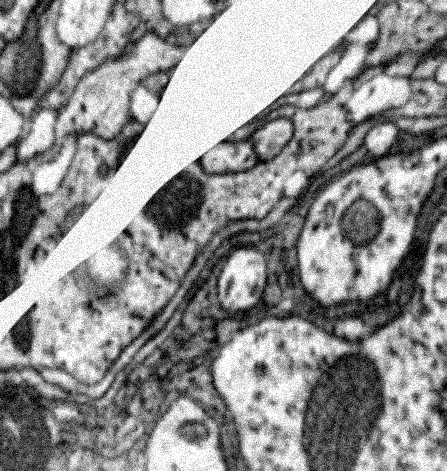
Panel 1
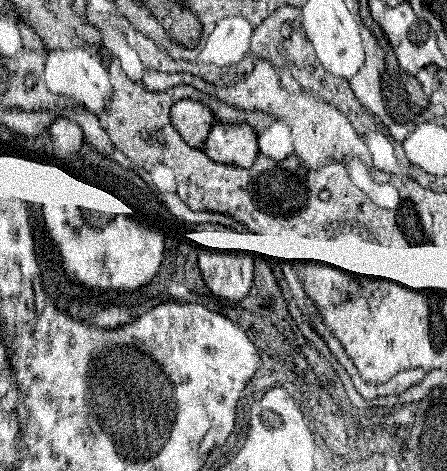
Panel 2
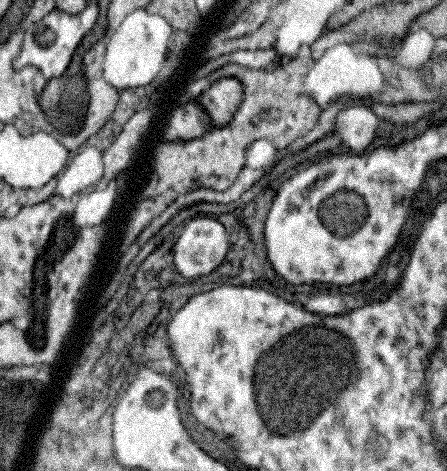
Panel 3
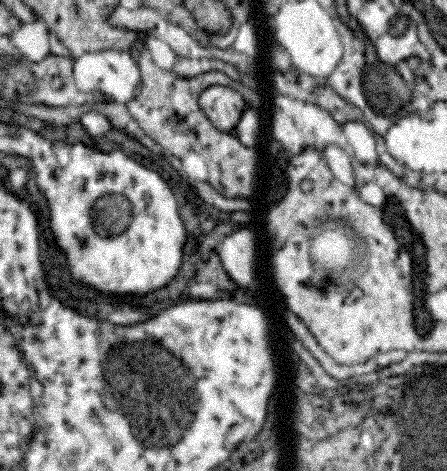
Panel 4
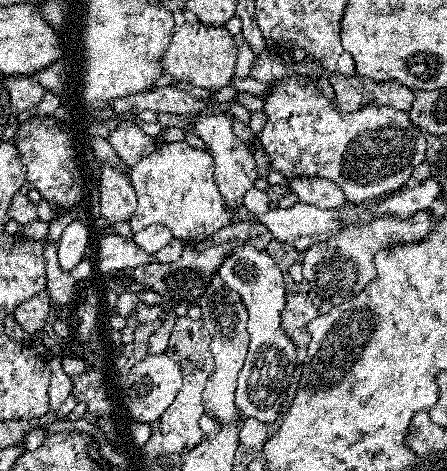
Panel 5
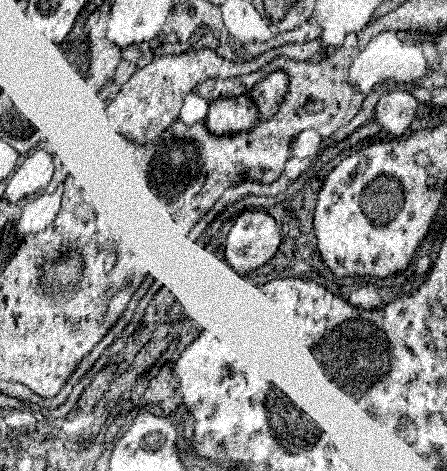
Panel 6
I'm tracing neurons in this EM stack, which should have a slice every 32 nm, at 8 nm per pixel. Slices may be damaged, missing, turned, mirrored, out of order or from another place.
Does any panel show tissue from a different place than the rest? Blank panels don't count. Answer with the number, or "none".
5

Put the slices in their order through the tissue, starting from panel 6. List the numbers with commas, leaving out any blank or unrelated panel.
6, 3, 1, 2, 4

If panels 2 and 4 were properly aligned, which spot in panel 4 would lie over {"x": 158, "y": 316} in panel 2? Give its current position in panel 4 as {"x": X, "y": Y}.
{"x": 176, "y": 314}

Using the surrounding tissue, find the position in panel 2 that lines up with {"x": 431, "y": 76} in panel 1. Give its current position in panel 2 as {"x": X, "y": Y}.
{"x": 27, "y": 50}

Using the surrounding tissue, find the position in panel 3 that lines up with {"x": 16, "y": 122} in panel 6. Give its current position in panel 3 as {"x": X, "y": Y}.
{"x": 63, "y": 118}

